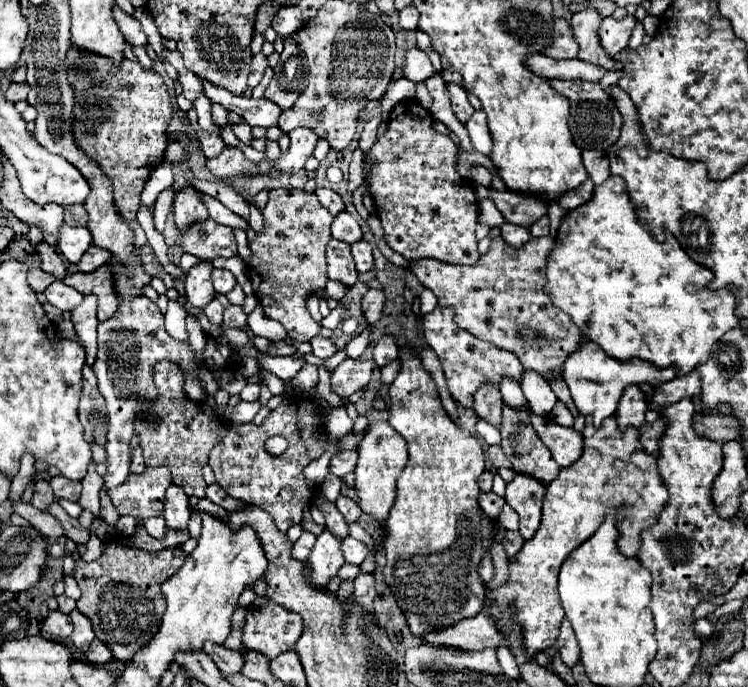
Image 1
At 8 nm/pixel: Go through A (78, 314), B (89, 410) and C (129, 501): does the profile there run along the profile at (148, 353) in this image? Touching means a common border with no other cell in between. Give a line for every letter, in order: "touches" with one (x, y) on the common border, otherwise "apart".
A: touches (97, 343)
B: touches (105, 404)
C: touches (120, 484)

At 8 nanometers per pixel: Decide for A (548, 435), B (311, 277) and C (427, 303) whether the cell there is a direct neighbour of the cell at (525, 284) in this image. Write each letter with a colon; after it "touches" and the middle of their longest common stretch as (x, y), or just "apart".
A: apart
B: apart
C: touches (433, 293)

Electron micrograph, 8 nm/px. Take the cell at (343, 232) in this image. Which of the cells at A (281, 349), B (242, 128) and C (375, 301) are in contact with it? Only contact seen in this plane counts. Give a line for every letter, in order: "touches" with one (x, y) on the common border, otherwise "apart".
A: apart
B: apart
C: apart

